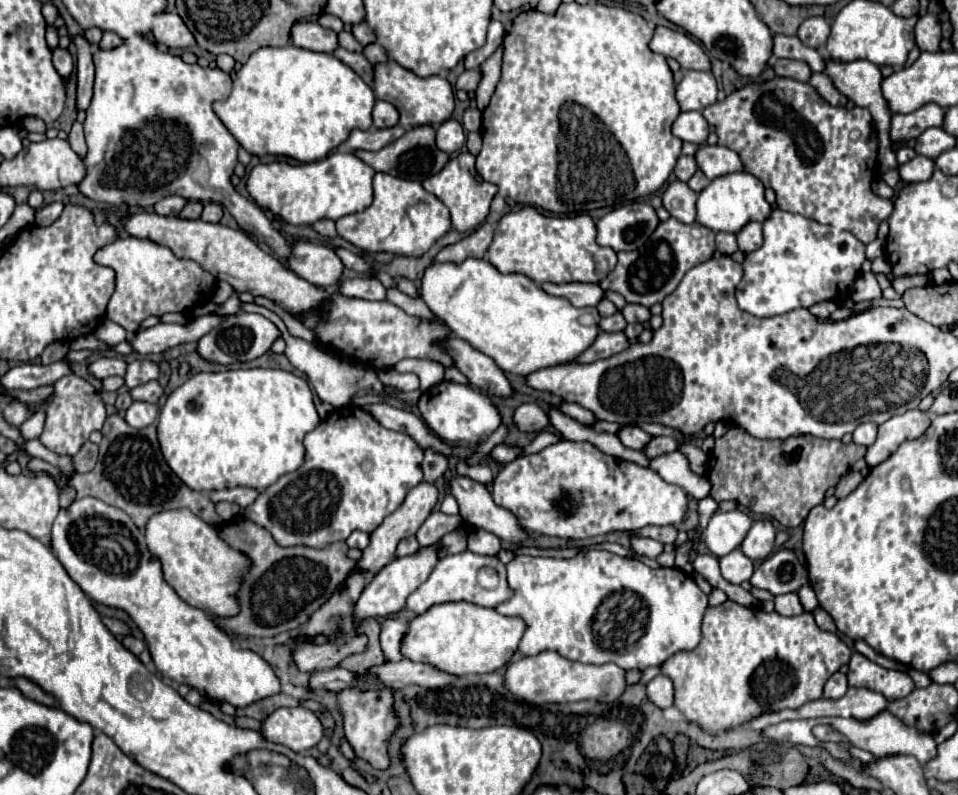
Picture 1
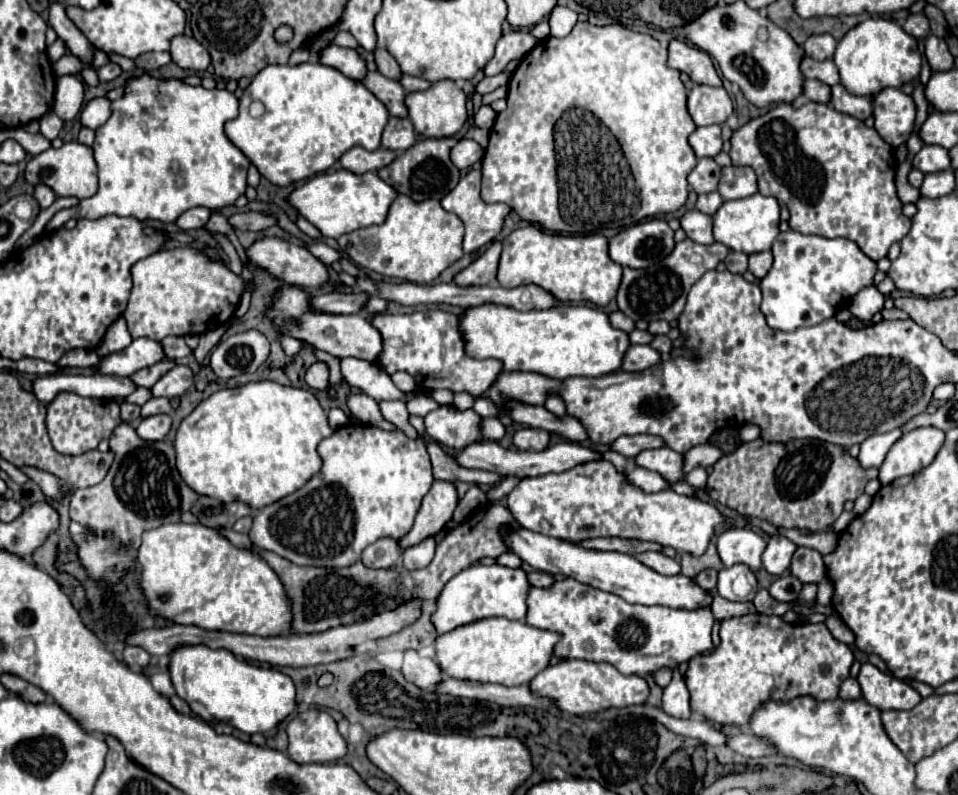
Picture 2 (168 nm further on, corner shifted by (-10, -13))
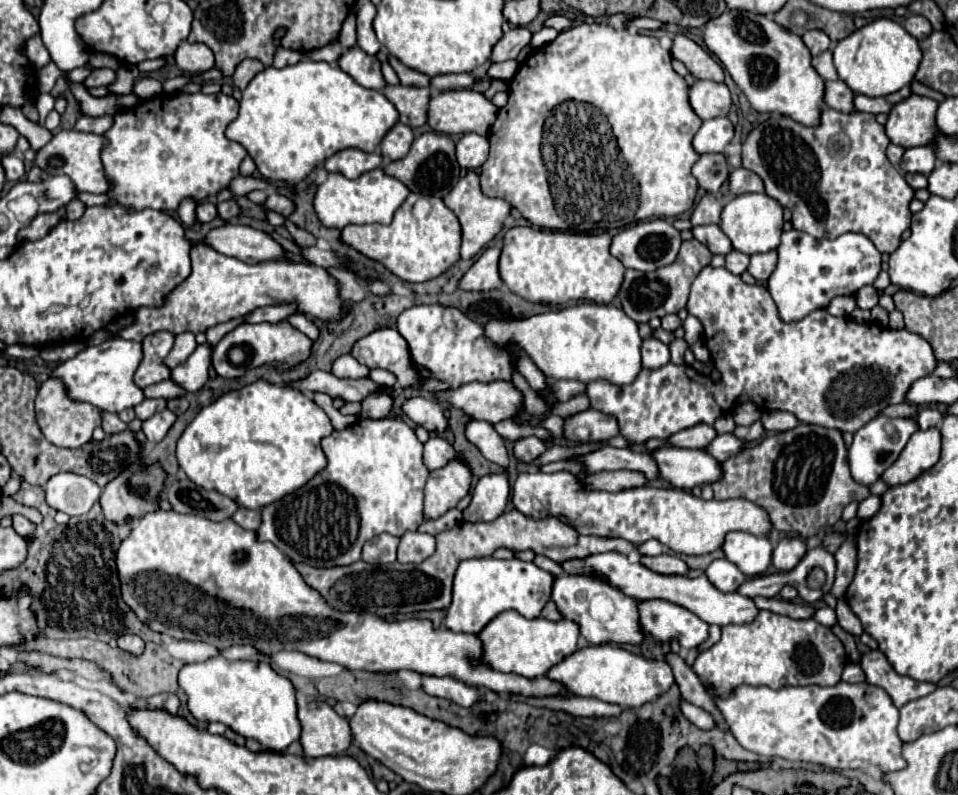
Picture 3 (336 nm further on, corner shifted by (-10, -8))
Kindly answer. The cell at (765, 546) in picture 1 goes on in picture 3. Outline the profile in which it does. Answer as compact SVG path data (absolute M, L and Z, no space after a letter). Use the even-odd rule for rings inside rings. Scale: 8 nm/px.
M785 537L773 549L773 565L779 571L791 571L799 559L805 555L807 547L799 537Z

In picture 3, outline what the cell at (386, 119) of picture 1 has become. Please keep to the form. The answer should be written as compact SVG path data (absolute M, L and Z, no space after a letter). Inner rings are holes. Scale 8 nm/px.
M395 123L381 141L381 155L387 161L401 159L401 157L405 157L405 153L409 153L411 143L413 143L411 127L403 125L403 123Z

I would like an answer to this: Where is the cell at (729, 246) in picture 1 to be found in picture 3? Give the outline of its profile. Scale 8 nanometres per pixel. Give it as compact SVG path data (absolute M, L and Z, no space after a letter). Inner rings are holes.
M735 249L729 251L725 255L725 259L727 259L725 269L731 271L731 273L735 273L735 275L741 275L747 269L747 265L749 265L749 255L747 253L741 253L741 251L735 251Z

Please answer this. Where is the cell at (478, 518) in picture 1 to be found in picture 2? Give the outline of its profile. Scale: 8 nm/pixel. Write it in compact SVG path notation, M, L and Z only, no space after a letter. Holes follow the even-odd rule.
M525 528L519 530L503 530L505 542L523 562L533 566L535 570L553 574L553 576L565 576L573 578L581 584L589 584L597 590L611 592L615 596L621 596L629 604L643 604L643 606L669 606L669 608L685 608L685 610L699 610L709 608L713 604L713 598L707 590L697 586L691 578L677 574L677 576L661 576L655 570L641 564L631 554L621 552L599 552L599 550L585 550L573 542L549 538Z

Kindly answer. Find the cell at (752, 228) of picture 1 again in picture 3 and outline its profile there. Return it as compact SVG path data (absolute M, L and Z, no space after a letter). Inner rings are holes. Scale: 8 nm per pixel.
M767 251L767 253L757 253L751 257L749 263L749 273L759 281L765 283L769 279L769 275L773 273L777 265L777 253L775 251Z

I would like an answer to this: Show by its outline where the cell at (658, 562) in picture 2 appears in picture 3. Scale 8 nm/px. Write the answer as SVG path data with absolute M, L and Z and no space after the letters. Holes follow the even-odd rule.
M657 555L657 557L641 557L641 563L645 567L649 567L655 573L663 573L663 575L685 575L689 571L689 567L685 565L685 561L679 555Z

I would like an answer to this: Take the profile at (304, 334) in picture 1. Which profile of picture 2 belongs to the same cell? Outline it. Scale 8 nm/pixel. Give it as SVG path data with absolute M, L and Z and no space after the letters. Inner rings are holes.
M343 358L341 360L341 374L343 380L353 386L363 390L375 400L411 400L415 394L403 394L393 386L389 374L375 362L365 362L359 358Z

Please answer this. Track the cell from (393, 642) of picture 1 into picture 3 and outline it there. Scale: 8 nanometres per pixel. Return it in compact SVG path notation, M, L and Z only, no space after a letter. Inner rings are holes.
M421 675L421 687L425 693L449 699L461 707L471 707L475 701L481 699L481 695L477 695L477 691L471 685L467 685L455 677L449 677L449 675L445 675L445 677Z

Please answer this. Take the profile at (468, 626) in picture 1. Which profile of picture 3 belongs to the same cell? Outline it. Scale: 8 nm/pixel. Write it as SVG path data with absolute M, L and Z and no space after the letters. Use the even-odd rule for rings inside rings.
M505 611L489 621L489 625L485 625L485 629L479 633L483 651L481 657L471 657L469 663L473 667L489 665L495 671L517 673L521 677L543 677L549 667L557 665L563 657L571 655L577 649L577 637L579 627L573 621L563 619L553 623L543 617L525 619L517 611Z

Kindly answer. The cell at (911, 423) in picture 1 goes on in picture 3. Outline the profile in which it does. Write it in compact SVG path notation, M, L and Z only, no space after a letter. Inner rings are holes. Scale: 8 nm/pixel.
M929 427L927 431L917 429L911 439L907 441L901 457L881 475L881 479L893 487L907 483L921 475L923 471L931 469L939 461L941 451L941 433L937 427Z

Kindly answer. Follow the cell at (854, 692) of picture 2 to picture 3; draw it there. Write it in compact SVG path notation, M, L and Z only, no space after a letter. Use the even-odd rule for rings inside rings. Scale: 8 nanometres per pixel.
M847 663L841 679L843 679L843 681L849 681L849 683L863 683L863 681L865 681L865 673L863 673L863 669L861 669L859 665Z

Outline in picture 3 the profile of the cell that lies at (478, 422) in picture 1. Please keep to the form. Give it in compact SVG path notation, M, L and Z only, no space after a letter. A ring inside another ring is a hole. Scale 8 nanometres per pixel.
M423 397L407 399L403 405L403 413L417 425L425 427L429 433L443 433L449 427L449 419L445 417L441 405L437 401L427 401Z

